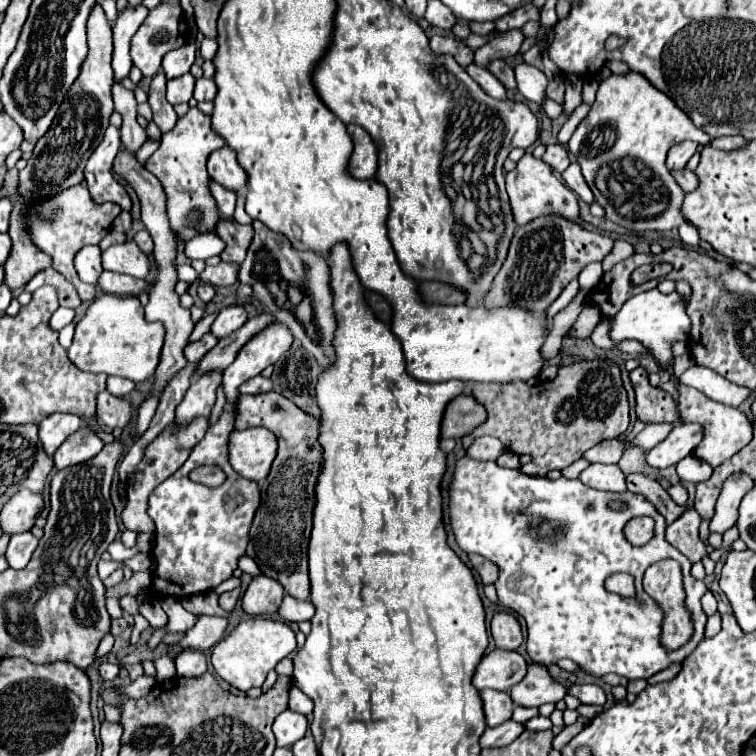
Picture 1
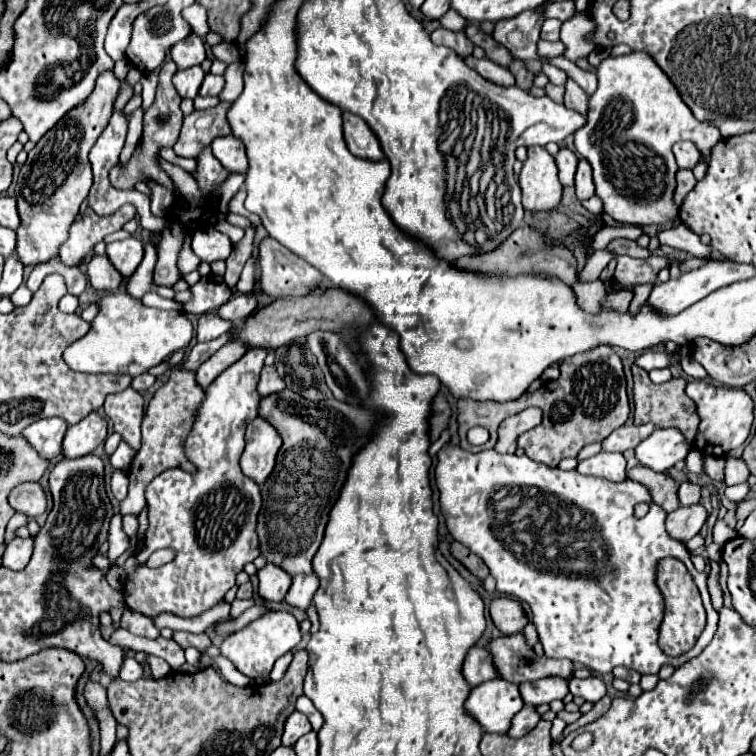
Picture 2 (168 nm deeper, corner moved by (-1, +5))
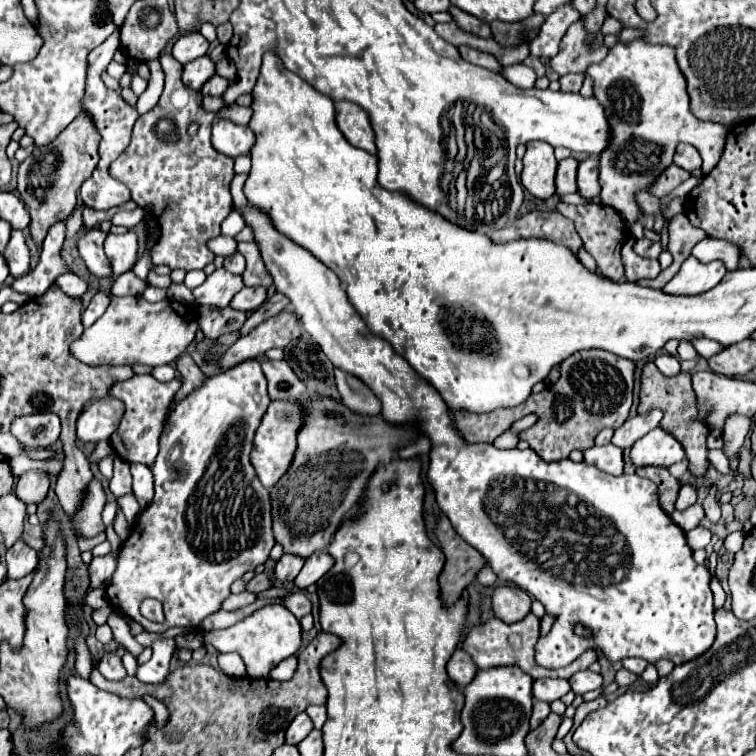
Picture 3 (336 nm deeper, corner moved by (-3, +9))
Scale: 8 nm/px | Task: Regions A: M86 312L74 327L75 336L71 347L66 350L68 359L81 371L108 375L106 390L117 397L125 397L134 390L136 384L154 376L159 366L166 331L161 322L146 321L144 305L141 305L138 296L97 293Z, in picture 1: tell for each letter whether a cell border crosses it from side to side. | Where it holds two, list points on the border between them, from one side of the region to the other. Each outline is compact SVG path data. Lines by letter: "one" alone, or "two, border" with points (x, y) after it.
A: two, border (108, 376), (120, 376), (131, 380), (135, 384)

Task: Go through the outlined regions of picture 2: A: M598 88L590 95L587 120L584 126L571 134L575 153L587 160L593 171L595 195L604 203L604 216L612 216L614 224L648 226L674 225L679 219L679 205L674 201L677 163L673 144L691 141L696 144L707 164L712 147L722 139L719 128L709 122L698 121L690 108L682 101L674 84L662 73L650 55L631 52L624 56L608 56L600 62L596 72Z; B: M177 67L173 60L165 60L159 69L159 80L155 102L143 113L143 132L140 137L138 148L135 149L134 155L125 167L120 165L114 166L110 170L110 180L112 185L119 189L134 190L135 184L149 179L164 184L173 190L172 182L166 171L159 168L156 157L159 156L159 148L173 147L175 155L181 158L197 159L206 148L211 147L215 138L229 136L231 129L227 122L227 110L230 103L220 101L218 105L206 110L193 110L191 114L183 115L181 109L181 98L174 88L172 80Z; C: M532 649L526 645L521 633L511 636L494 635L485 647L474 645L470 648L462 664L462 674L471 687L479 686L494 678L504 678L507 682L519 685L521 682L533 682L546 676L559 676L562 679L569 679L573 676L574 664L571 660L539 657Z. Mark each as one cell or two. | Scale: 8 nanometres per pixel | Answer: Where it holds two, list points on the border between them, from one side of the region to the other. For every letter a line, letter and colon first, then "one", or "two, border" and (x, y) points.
A: one
B: two, border (183, 115), (178, 137), (173, 143), (173, 147)
C: two, border (485, 646), (492, 656), (499, 677)

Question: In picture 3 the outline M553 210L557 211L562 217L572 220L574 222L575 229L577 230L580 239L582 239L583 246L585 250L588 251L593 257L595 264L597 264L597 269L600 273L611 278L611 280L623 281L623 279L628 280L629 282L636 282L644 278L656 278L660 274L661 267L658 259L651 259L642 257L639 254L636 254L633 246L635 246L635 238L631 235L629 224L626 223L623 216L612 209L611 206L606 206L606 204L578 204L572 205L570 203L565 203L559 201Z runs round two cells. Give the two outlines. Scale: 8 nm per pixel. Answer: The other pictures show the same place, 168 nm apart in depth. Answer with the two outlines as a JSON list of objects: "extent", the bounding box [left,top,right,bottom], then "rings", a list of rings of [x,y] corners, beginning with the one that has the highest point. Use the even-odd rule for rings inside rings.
[{"extent":[553,201,631,281],"rings":[[[559,201],[553,210],[557,211],[562,217],[572,220],[575,229],[577,230],[580,239],[582,239],[585,250],[593,257],[597,269],[600,273],[611,278],[611,280],[623,281],[625,279],[625,269],[621,251],[627,241],[631,231],[629,224],[626,223],[623,216],[606,204],[578,204],[572,205]]]},{"extent":[621,235,661,282],"rings":[[[629,235],[621,251],[625,280],[636,282],[644,278],[656,278],[661,271],[658,259],[646,258],[636,254],[633,246],[635,246],[635,238]]]}]

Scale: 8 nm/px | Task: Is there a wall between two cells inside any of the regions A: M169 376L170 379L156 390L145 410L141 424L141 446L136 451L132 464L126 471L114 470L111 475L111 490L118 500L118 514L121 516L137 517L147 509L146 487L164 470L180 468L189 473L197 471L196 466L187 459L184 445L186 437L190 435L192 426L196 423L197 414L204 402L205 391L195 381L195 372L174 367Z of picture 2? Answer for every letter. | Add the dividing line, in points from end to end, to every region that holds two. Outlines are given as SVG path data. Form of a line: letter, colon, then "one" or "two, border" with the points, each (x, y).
A: two, border (126, 471), (128, 481), (127, 493), (118, 502)

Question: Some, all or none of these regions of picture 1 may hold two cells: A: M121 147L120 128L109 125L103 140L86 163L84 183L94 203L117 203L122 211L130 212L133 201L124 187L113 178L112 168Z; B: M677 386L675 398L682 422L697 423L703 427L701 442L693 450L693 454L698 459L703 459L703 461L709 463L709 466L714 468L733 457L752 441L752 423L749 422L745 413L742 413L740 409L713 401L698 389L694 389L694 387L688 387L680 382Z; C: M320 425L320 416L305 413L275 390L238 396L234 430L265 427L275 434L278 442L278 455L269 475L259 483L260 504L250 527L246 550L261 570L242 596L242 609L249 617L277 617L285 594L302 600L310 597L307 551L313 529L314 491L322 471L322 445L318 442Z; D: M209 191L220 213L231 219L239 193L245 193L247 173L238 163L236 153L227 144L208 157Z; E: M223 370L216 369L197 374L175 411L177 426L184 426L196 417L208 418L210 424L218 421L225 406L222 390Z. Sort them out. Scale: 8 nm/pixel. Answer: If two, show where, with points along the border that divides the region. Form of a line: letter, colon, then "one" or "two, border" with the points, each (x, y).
A: one
B: one
C: two, border (261, 574), (274, 578), (284, 588), (286, 593)
D: two, border (210, 180), (212, 179), (229, 190), (238, 193)
E: two, border (221, 386), (217, 389), (215, 401), (208, 418)

